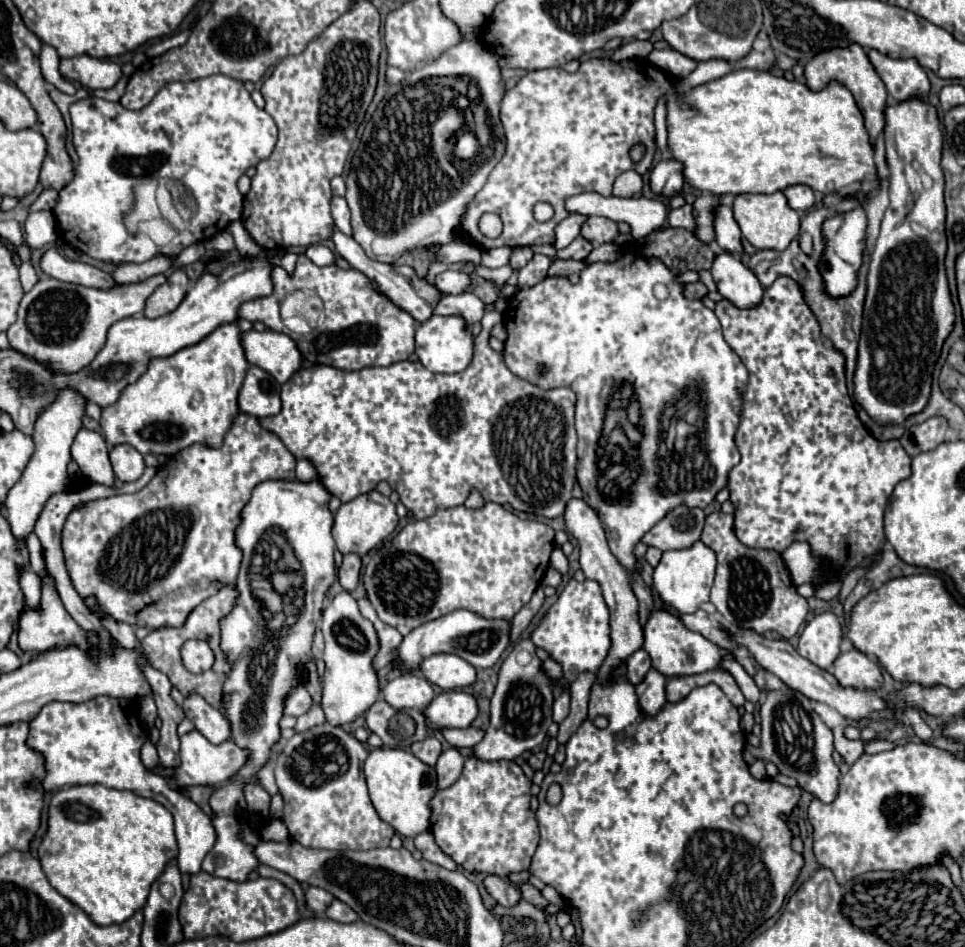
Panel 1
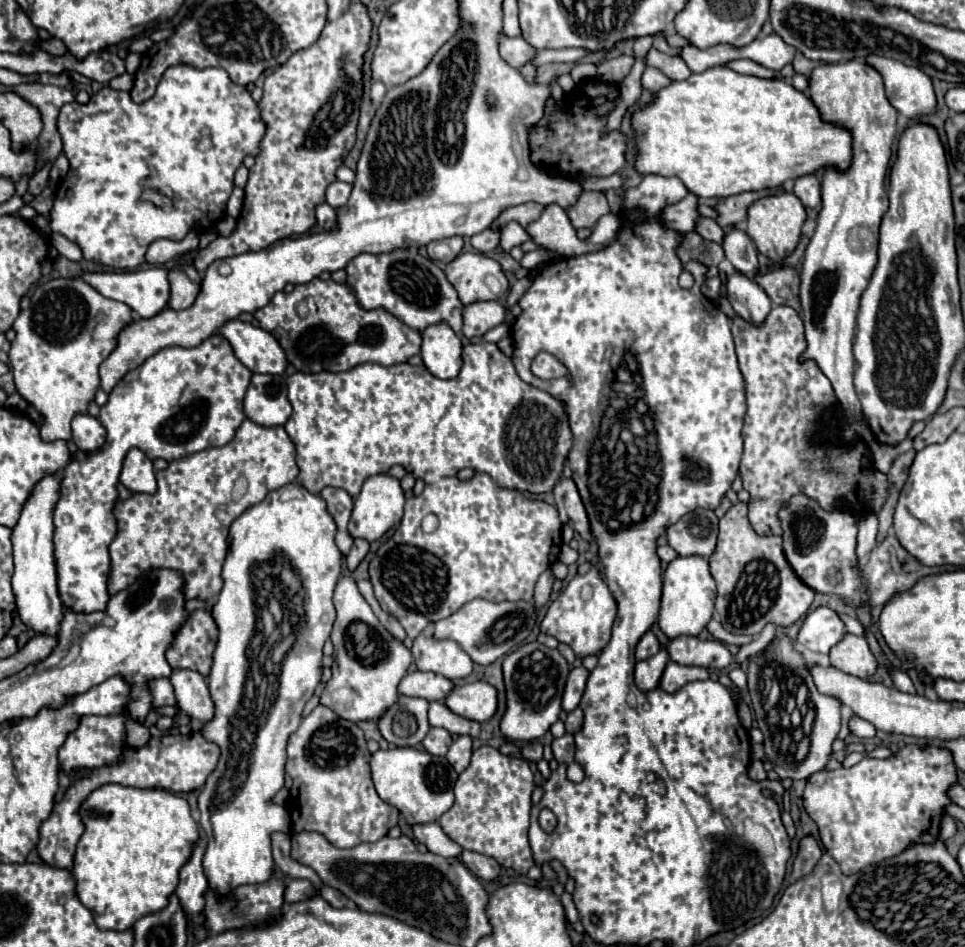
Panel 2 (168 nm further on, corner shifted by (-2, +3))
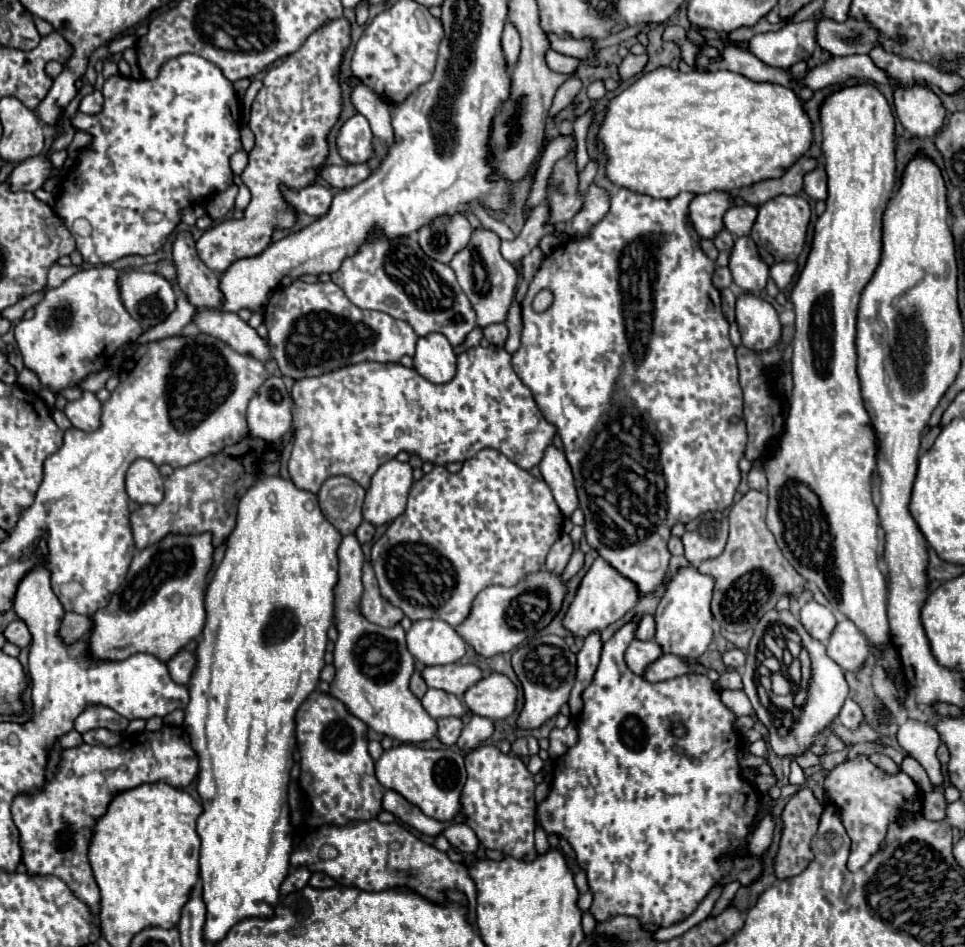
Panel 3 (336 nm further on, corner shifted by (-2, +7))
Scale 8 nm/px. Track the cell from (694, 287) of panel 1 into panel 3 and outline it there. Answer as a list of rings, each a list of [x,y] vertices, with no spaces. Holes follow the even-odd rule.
[[[716,268],[716,272],[714,272],[714,286],[718,288],[718,290],[724,290],[724,288],[728,288],[732,284],[732,274],[730,274],[730,270],[728,268]]]

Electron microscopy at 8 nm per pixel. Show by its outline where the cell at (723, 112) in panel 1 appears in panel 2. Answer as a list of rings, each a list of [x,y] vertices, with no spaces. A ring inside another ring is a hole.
[[[716,66],[716,68],[708,68],[700,74],[692,74],[690,78],[682,80],[682,82],[672,82],[670,86],[662,88],[658,92],[658,100],[654,100],[650,106],[646,106],[644,110],[636,112],[632,116],[632,126],[638,134],[638,158],[636,158],[636,170],[642,174],[660,174],[660,176],[678,176],[684,186],[688,188],[688,192],[702,196],[702,198],[724,198],[724,196],[732,196],[732,194],[740,194],[740,192],[748,192],[748,190],[764,190],[764,188],[778,188],[788,180],[796,180],[800,176],[806,174],[814,174],[816,170],[826,170],[826,168],[834,168],[834,170],[848,170],[848,166],[852,164],[852,134],[850,130],[844,130],[844,126],[836,126],[832,122],[824,122],[820,116],[820,110],[814,106],[814,102],[800,90],[796,90],[792,84],[788,84],[784,78],[758,78],[758,76],[746,76],[746,74],[738,74],[726,66]]]

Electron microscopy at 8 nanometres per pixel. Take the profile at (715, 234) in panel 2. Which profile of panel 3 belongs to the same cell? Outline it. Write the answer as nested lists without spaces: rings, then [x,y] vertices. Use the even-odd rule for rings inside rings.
[[[722,230],[716,238],[714,238],[714,244],[718,250],[732,250],[734,246],[734,236],[728,232],[728,230]]]

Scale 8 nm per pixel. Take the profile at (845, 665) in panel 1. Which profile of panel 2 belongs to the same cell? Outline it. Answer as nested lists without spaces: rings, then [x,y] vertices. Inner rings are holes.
[[[846,634],[844,640],[840,640],[830,650],[830,664],[846,674],[858,676],[862,680],[868,680],[874,676],[878,662],[868,646],[868,642],[862,636]]]

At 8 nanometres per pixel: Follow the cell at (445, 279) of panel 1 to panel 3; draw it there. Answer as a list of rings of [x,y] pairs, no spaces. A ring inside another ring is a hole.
[[[484,226],[474,230],[470,244],[454,256],[454,260],[450,262],[450,268],[454,270],[454,274],[458,278],[458,284],[466,292],[472,308],[476,310],[480,328],[490,326],[490,324],[506,322],[508,310],[510,310],[512,300],[514,300],[518,274],[516,274],[514,266],[502,258],[500,236],[494,230],[484,228]]]

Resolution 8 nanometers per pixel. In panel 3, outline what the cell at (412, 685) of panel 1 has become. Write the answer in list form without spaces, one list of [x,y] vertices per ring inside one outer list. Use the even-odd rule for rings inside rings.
[[[448,664],[448,666],[428,666],[422,670],[422,678],[430,688],[446,690],[456,694],[458,698],[464,696],[468,688],[472,688],[484,672],[476,664]]]

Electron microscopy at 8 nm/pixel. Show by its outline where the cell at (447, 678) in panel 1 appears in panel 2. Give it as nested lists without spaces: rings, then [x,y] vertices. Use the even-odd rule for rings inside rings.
[[[422,632],[412,646],[412,656],[422,672],[442,674],[448,680],[460,680],[472,674],[470,656],[452,640],[434,640]]]

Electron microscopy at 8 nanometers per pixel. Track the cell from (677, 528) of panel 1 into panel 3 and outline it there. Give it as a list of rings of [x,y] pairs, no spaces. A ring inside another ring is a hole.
[[[706,512],[686,524],[686,534],[682,536],[686,558],[692,566],[704,560],[718,558],[724,552],[728,540],[728,518],[722,512]]]

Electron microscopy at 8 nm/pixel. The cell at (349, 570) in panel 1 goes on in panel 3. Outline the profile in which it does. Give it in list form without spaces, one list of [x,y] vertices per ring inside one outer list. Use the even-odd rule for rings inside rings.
[[[362,522],[362,524],[358,526],[358,530],[356,530],[356,536],[358,536],[360,544],[370,542],[370,540],[372,540],[372,536],[374,536],[374,526],[372,526],[370,522]]]

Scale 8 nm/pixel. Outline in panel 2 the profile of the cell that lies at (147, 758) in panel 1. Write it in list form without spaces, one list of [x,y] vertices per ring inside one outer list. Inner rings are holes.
[[[126,720],[126,732],[128,732],[128,738],[126,738],[126,744],[132,746],[132,748],[140,748],[140,746],[146,746],[150,742],[150,730],[134,720]]]

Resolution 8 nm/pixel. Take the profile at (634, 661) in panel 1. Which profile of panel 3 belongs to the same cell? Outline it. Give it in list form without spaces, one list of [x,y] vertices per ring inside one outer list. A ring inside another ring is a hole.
[[[646,614],[640,618],[636,626],[636,638],[638,640],[652,640],[654,638],[654,616]]]

